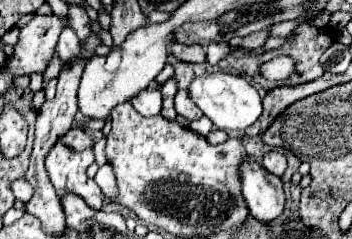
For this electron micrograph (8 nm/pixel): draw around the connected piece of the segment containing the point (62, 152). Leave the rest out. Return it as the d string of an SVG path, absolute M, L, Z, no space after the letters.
M61 141L49 151L47 155L47 171L49 179L57 191L59 197L65 197L65 193L79 195L85 199L85 203L93 209L103 207L103 195L95 181L87 177L87 167L95 161L93 151L81 151L75 153L69 147L65 147Z

